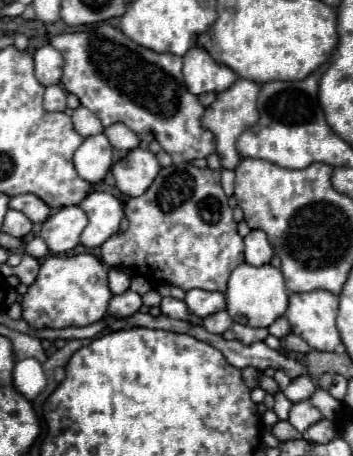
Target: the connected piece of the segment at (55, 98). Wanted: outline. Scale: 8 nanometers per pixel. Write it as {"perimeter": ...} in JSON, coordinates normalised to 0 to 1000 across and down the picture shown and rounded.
{"perimeter":[[[156,184],[156,189],[133,189],[127,193],[127,215],[122,215],[122,232],[139,246],[178,246],[190,237],[190,202]]]}

